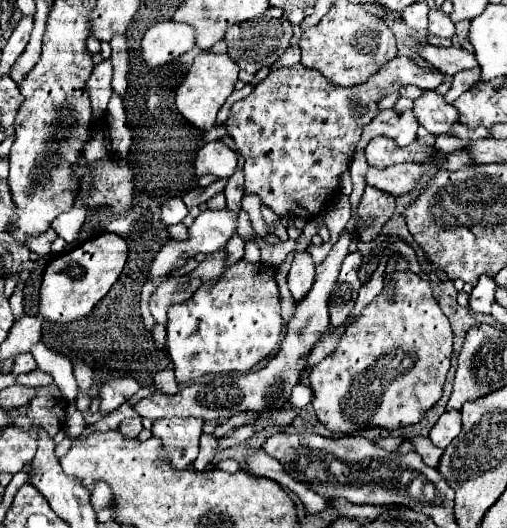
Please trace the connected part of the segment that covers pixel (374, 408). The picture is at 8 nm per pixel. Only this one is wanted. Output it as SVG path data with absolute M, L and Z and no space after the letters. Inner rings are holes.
M396 271L394 285L396 299L388 301L384 295L378 295L346 329L338 349L310 369L314 411L320 423L326 425L332 433L352 433L366 427L382 427L394 431L406 425L416 425L442 397L454 345L450 323L432 297L430 283L420 275L412 271Z

